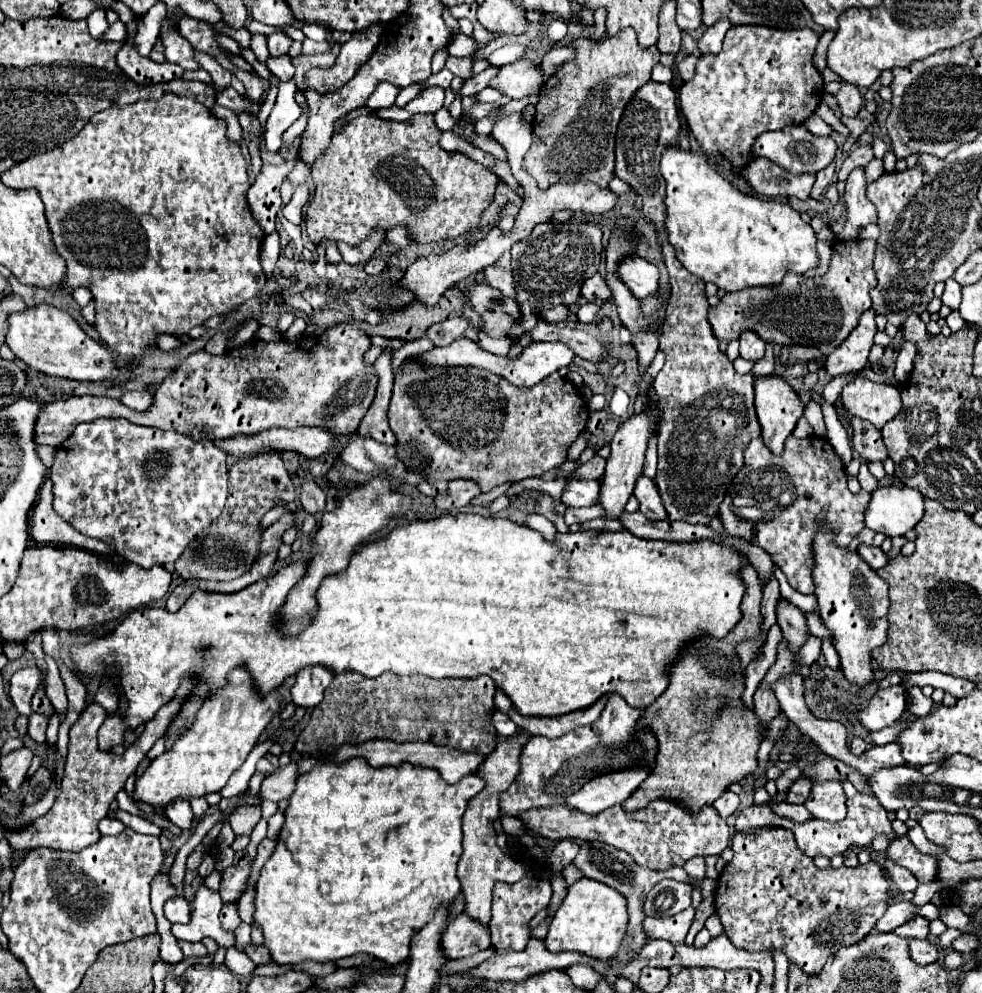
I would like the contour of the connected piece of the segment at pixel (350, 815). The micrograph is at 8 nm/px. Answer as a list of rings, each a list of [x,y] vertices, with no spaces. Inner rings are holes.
[[[360,757],[344,763],[324,763],[304,773],[298,779],[296,791],[290,797],[288,809],[284,811],[284,825],[280,829],[278,845],[274,855],[264,863],[260,877],[256,881],[256,897],[254,897],[254,923],[262,929],[264,947],[270,951],[272,961],[280,965],[298,965],[306,959],[310,961],[338,961],[356,953],[370,953],[376,959],[386,961],[388,965],[398,965],[408,959],[408,945],[416,931],[420,931],[428,923],[428,913],[434,913],[440,903],[448,905],[458,889],[460,881],[456,877],[456,865],[462,855],[461,819],[468,799],[472,799],[478,791],[482,791],[484,781],[476,775],[468,775],[456,785],[448,785],[438,769],[432,767],[414,767],[412,763],[400,763],[396,767],[372,767],[368,761],[360,761]]]

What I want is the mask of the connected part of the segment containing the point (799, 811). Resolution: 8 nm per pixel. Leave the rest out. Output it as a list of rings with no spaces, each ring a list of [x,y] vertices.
[[[770,801],[768,807],[778,815],[778,817],[784,817],[784,819],[790,819],[794,823],[804,823],[808,819],[812,819],[812,815],[808,813],[808,809],[804,805],[790,805],[790,803],[774,803]]]

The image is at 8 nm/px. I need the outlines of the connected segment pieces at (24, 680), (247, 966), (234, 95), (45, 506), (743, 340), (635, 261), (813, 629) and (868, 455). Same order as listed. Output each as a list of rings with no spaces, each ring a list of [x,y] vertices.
[[[38,667],[20,669],[12,675],[9,684],[9,695],[21,715],[29,717],[33,713],[31,700],[38,691],[42,679],[44,679],[44,675]]]
[[[230,947],[230,949],[228,949],[224,965],[226,965],[232,973],[236,973],[238,977],[252,977],[252,973],[254,973],[254,969],[256,969],[254,961],[252,961],[246,953],[236,951],[234,947]]]
[[[228,87],[228,89],[222,89],[222,91],[214,89],[214,95],[216,95],[216,103],[218,103],[218,105],[228,107],[228,109],[232,109],[232,111],[236,111],[236,113],[240,113],[240,111],[248,111],[248,109],[252,109],[254,113],[258,111],[258,105],[250,107],[248,101],[246,101],[244,97],[240,97],[238,91],[236,91],[234,87]]]
[[[46,479],[40,493],[38,493],[38,501],[32,509],[32,517],[30,517],[30,537],[38,543],[64,543],[64,545],[72,545],[78,549],[86,549],[92,553],[104,553],[104,555],[112,555],[112,547],[104,545],[104,541],[100,539],[92,539],[86,537],[82,533],[78,533],[72,525],[68,525],[64,519],[60,519],[60,515],[54,511],[52,507],[52,481]]]
[[[744,331],[740,335],[740,357],[750,359],[750,361],[758,361],[764,357],[764,341],[760,337],[756,337],[756,333],[752,331]]]
[[[638,255],[624,257],[624,261],[616,265],[616,277],[620,277],[638,299],[648,297],[658,289],[658,267]]]
[[[817,613],[806,614],[805,617],[810,633],[820,639],[829,638],[830,640],[832,640],[832,634],[830,633],[830,631],[828,631],[828,629],[826,629]]]
[[[842,413],[844,419],[850,421],[850,427],[852,427],[852,445],[856,449],[856,453],[864,459],[864,461],[886,461],[888,459],[888,451],[882,443],[882,435],[880,431],[870,425],[868,421],[864,419],[858,419],[858,417],[852,417],[850,413]]]

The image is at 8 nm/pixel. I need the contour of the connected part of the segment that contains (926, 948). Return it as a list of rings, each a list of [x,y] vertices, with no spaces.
[[[906,939],[908,941],[908,953],[916,963],[928,965],[938,959],[938,949],[928,939]]]

